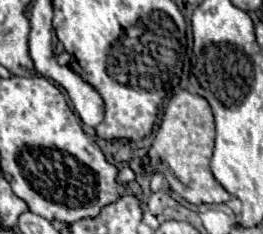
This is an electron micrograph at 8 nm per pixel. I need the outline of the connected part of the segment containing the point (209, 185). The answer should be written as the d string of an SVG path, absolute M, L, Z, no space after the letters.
M180 90L168 100L150 154L156 154L156 160L160 160L168 186L190 204L224 204L232 198L210 172L214 136L214 116L210 104L202 96Z

